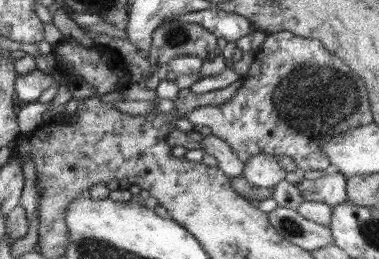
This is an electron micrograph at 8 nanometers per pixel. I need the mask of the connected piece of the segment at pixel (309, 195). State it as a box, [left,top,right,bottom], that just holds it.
[295,171,347,205]

